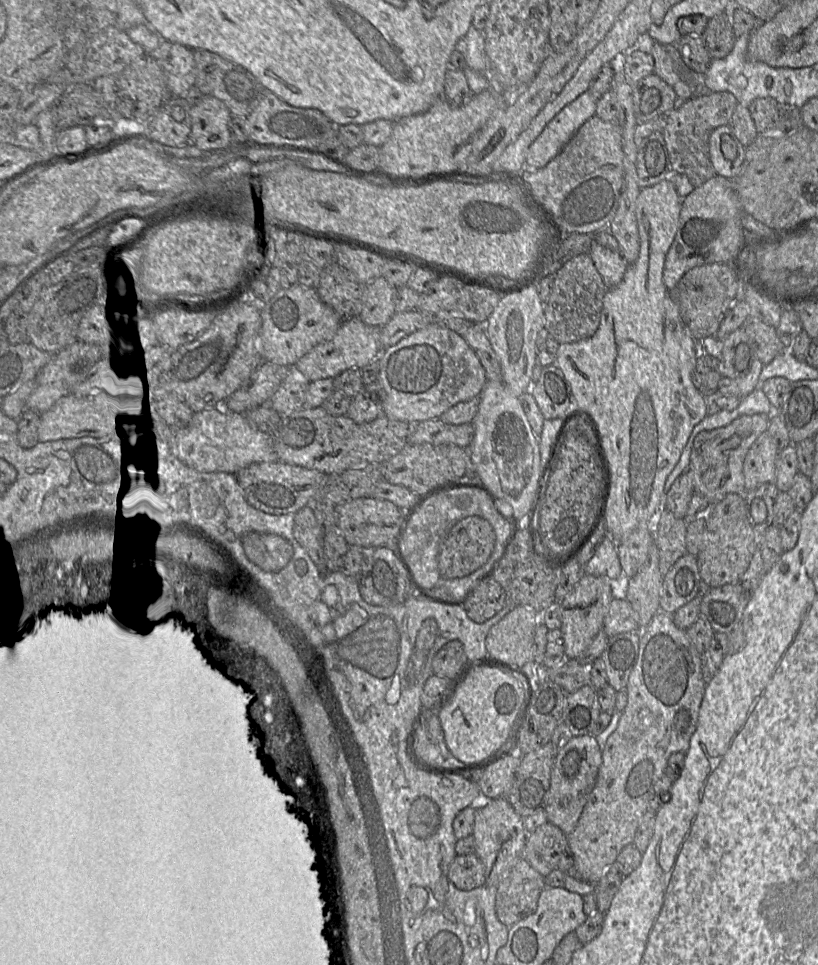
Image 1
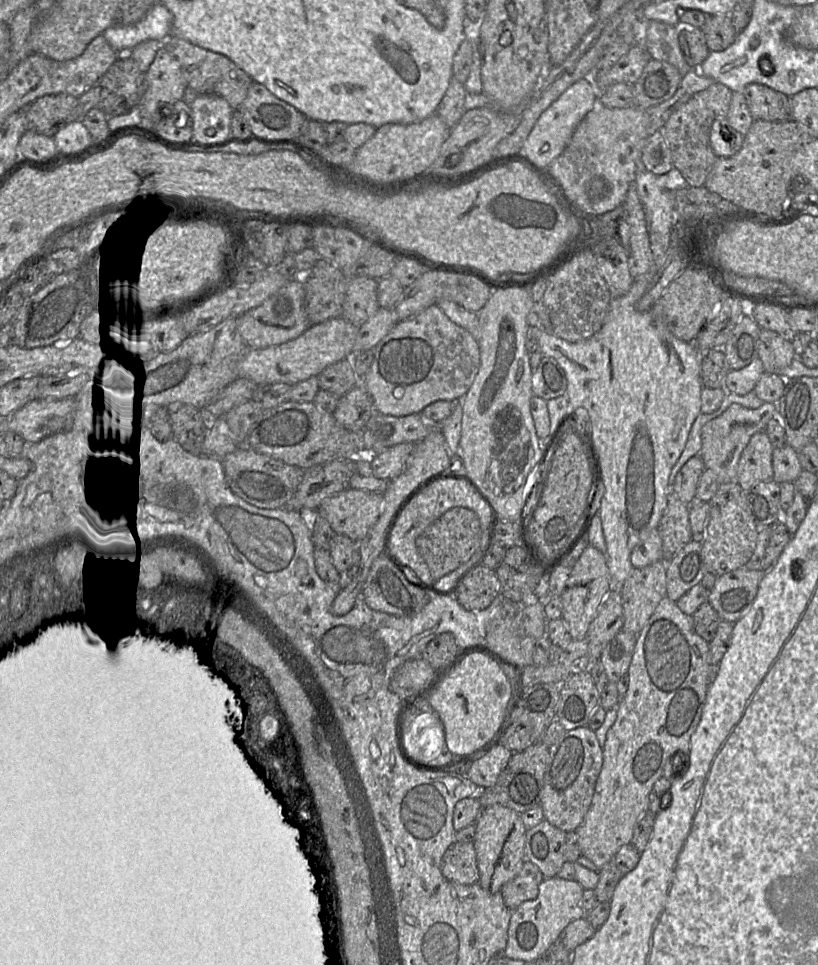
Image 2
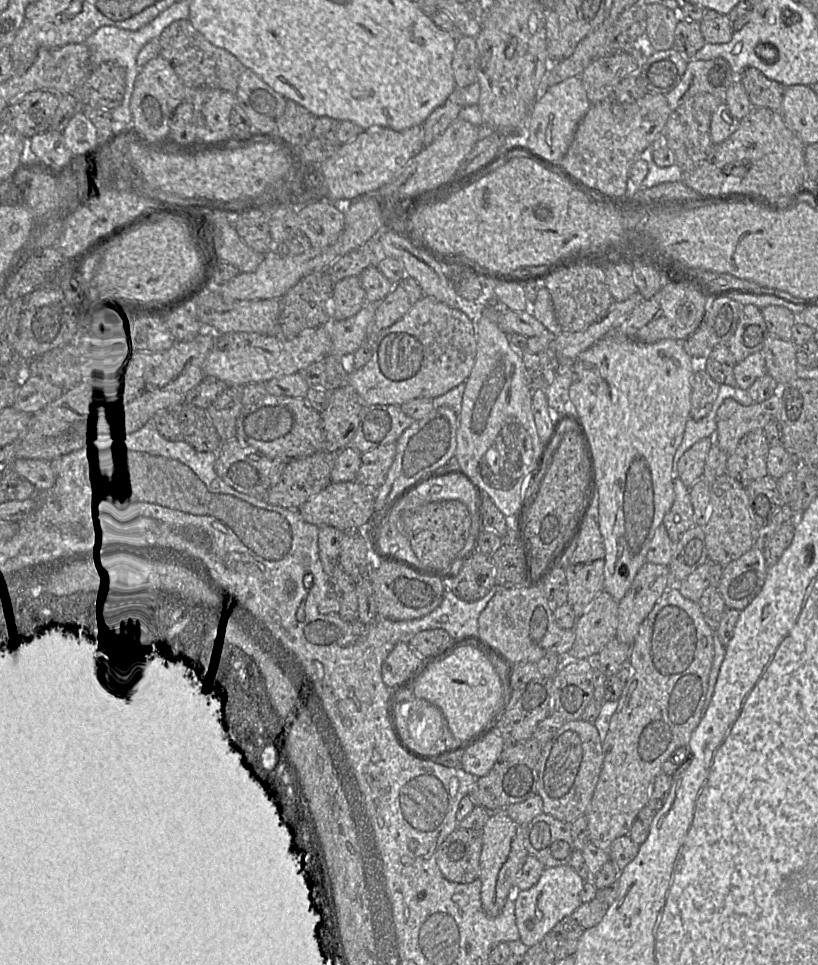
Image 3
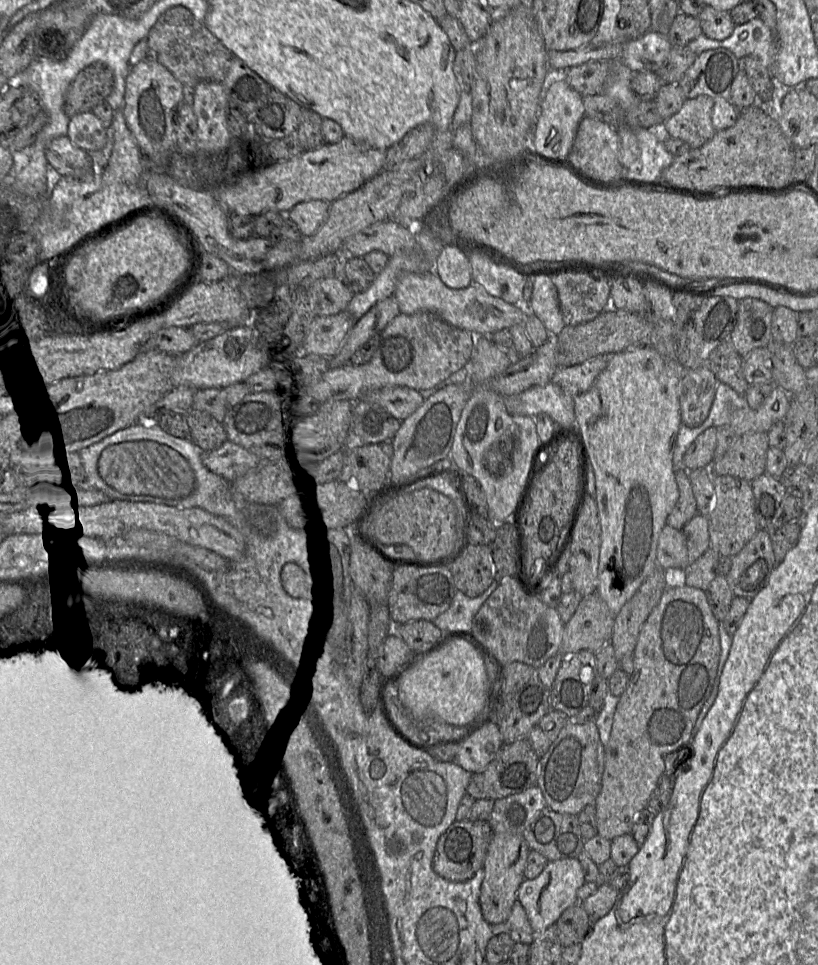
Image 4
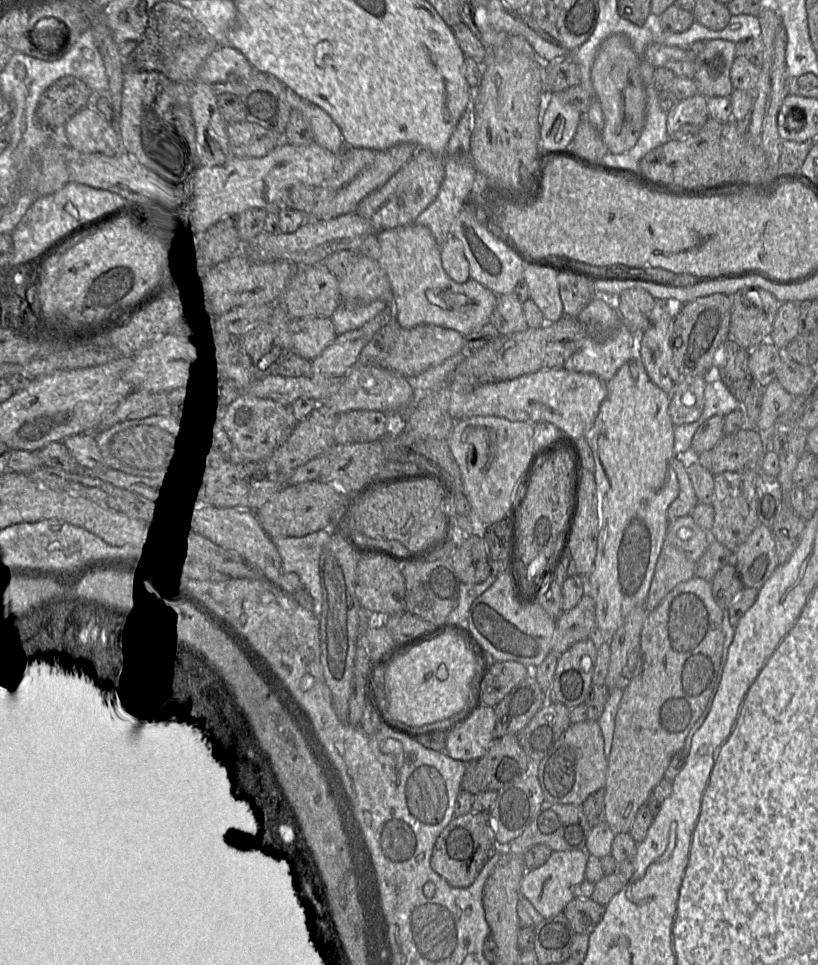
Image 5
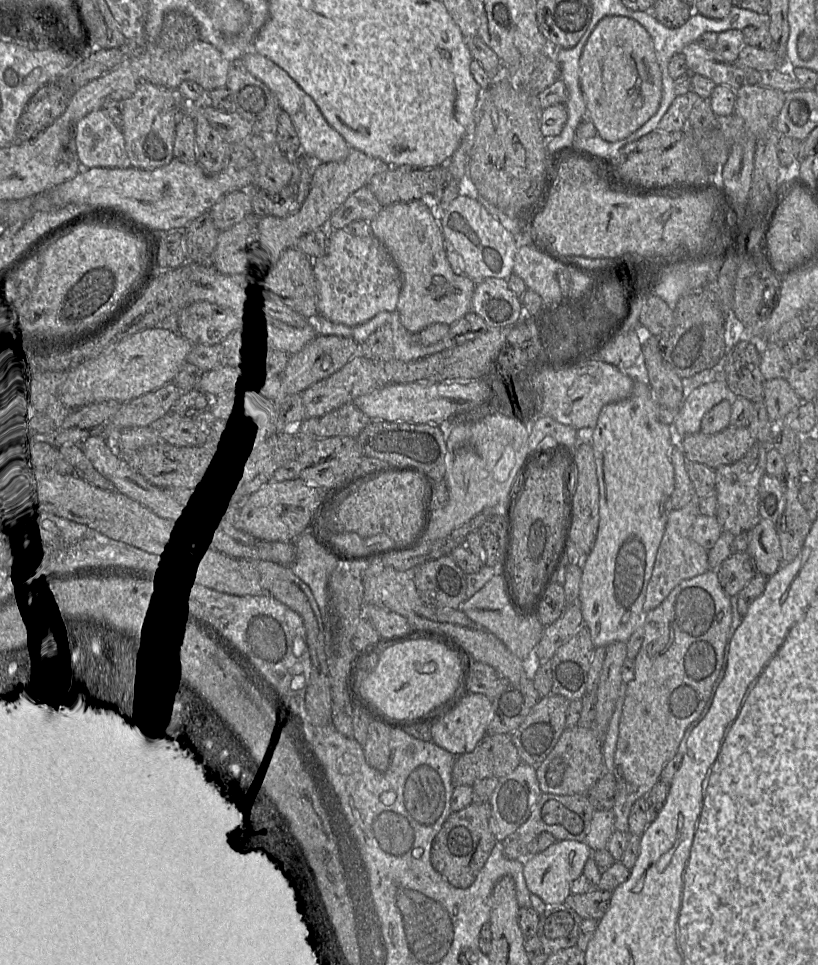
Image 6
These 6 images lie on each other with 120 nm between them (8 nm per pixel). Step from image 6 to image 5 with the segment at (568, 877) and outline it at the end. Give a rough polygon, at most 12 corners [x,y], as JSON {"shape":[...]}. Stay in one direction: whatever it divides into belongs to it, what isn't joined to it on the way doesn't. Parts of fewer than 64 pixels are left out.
{"shape":[[586,850],[552,852],[526,871],[521,896],[544,918],[585,879]]}

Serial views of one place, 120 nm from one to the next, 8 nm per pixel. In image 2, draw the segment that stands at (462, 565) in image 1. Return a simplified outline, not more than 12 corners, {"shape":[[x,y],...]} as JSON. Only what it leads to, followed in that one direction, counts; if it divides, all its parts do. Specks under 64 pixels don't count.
{"shape":[[454,507],[417,538],[435,581],[480,544],[474,511]]}

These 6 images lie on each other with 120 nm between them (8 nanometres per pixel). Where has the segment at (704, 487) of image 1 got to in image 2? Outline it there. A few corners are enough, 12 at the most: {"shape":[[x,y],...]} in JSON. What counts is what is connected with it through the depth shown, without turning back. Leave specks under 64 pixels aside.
{"shape":[[777,403],[732,404],[701,430],[700,456],[719,485],[736,481],[751,437]]}

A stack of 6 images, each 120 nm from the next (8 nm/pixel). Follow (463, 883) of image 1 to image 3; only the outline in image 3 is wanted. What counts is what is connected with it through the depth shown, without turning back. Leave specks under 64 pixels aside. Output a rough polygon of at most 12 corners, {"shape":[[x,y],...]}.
{"shape":[[457,827],[437,864],[455,883],[479,879],[482,830]]}

